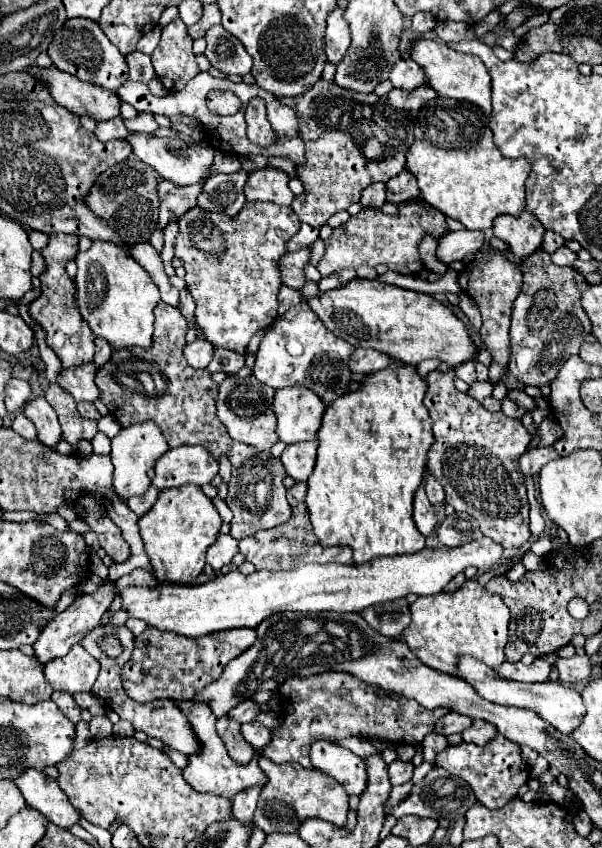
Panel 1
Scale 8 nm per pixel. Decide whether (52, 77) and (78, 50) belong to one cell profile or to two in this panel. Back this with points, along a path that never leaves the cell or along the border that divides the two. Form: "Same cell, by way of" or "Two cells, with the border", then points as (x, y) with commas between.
Two cells, with the border (53, 65), (62, 72), (72, 74), (73, 77), (78, 78), (82, 82), (97, 84), (110, 92), (118, 93)

